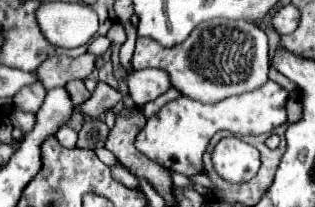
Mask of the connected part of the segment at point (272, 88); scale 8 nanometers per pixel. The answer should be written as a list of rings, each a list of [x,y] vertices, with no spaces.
[[[268,80],[258,90],[232,96],[214,104],[200,104],[196,100],[180,96],[162,106],[158,114],[148,118],[146,126],[136,136],[136,148],[146,158],[152,158],[152,162],[158,162],[160,166],[180,172],[184,176],[204,174],[202,156],[206,152],[206,146],[210,144],[210,138],[216,132],[228,130],[232,134],[242,134],[242,136],[246,134],[258,136],[272,132],[274,128],[286,122],[286,96],[288,92],[272,80]]]

